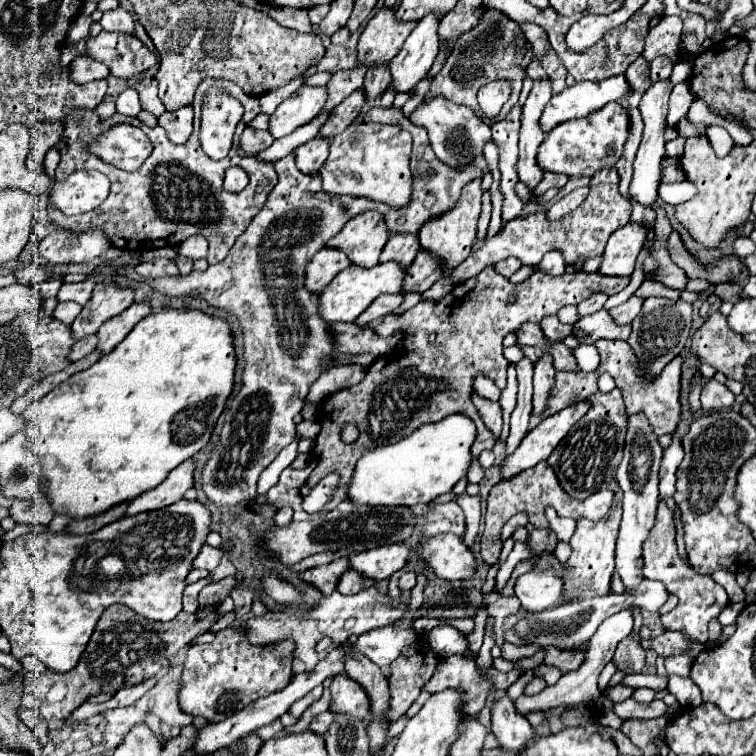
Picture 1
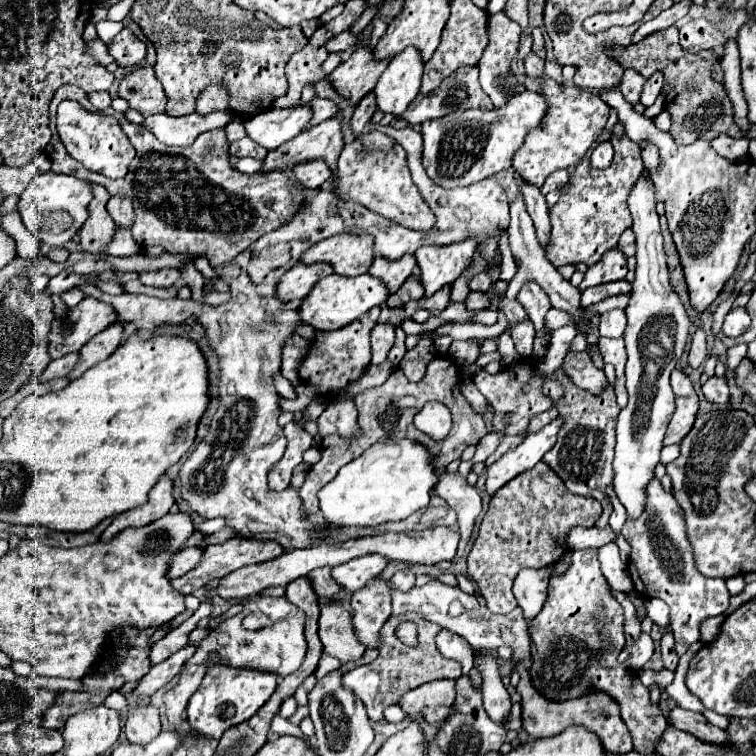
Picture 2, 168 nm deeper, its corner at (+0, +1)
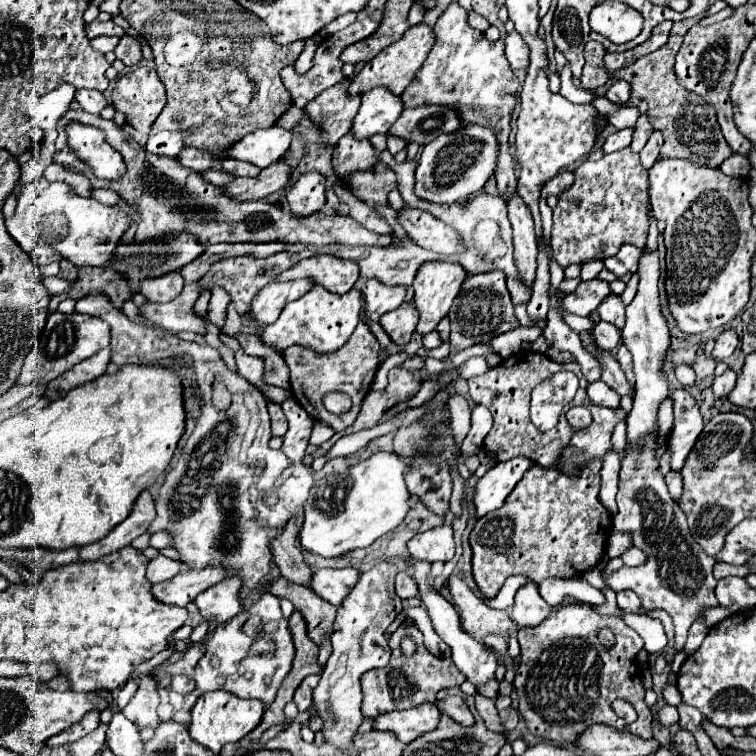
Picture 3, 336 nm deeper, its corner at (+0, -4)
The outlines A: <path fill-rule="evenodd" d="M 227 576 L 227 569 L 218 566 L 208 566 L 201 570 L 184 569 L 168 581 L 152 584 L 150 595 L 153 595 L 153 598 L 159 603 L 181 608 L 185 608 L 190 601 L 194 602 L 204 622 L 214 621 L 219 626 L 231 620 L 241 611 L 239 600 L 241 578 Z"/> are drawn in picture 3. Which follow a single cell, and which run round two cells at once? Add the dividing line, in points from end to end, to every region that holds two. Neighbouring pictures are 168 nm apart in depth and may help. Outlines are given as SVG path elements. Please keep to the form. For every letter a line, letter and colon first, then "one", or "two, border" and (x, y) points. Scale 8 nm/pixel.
A: two, border (226, 577), (203, 590), (194, 599), (194, 602)

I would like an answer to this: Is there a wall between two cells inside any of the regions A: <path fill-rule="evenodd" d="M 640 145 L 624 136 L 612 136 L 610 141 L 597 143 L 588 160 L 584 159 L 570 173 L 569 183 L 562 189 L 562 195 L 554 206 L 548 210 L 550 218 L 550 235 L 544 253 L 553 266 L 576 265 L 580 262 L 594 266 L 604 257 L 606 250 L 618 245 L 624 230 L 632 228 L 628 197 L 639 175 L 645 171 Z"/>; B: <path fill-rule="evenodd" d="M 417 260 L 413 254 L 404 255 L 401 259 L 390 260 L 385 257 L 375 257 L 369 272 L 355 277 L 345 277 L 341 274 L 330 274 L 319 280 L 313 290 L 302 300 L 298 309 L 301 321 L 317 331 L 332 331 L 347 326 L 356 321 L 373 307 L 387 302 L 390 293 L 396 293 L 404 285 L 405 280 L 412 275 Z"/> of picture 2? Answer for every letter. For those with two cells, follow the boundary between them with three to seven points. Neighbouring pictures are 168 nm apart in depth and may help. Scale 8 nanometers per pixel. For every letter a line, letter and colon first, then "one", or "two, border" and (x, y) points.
A: two, border (611, 141), (613, 156), (612, 162), (607, 167), (592, 168), (588, 160)
B: two, border (368, 273), (379, 278), (390, 292)

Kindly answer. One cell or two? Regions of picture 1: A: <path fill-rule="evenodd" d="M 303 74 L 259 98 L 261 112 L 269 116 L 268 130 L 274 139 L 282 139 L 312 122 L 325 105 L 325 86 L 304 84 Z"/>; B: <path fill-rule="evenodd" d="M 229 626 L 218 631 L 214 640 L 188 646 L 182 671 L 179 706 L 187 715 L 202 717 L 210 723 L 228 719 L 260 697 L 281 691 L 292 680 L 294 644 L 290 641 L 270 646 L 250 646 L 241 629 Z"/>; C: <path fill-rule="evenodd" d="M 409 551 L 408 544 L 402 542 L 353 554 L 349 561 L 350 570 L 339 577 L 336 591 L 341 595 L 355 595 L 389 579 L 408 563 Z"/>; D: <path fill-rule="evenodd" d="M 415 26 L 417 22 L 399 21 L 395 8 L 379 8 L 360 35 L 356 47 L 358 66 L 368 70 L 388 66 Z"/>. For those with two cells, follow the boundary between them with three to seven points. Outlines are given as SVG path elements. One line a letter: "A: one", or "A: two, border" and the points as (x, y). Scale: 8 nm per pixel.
A: two, border (303, 83), (293, 94), (285, 98), (270, 116)
B: one
C: two, border (350, 570), (355, 570), (363, 577), (372, 578), (376, 582)
D: one

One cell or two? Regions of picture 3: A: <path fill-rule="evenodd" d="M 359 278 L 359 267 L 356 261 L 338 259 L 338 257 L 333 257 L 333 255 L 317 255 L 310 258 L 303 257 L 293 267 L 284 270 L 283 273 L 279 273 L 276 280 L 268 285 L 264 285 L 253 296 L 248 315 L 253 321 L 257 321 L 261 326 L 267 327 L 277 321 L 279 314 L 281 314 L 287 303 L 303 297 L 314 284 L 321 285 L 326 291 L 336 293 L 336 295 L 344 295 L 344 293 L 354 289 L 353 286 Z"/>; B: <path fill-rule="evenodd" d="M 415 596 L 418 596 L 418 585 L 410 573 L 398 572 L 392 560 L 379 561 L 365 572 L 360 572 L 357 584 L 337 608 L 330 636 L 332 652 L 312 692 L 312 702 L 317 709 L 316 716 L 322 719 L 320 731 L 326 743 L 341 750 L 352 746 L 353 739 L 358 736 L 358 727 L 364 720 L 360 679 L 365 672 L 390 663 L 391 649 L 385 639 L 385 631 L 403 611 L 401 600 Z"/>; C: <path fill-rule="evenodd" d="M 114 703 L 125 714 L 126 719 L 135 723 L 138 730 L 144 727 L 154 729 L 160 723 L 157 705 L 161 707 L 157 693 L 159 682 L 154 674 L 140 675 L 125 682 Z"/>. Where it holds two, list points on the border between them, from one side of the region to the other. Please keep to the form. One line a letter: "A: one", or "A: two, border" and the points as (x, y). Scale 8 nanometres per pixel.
A: two, border (275, 280), (285, 281), (305, 277), (309, 278), (313, 284)
B: two, border (398, 572), (395, 576), (393, 587), (394, 591), (402, 599)
C: two, border (139, 677), (134, 693), (121, 711)

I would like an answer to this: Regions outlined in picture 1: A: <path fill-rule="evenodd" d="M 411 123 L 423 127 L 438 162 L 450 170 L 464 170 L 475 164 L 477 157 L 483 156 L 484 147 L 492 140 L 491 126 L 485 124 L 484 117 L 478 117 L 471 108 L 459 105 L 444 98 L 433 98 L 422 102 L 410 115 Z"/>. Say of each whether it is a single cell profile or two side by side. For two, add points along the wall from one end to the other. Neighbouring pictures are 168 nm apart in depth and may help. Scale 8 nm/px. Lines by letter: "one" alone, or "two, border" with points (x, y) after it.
A: one

